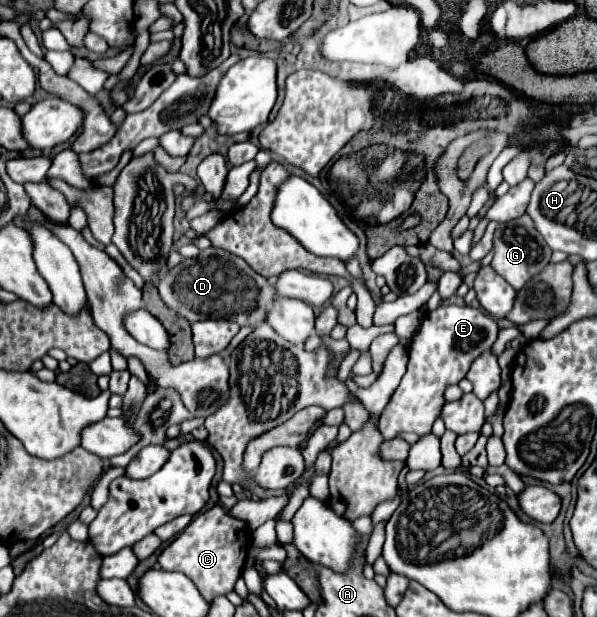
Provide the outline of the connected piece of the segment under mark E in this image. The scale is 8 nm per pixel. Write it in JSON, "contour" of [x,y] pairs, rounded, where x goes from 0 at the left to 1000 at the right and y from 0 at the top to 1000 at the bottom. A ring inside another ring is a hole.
{"contour":[[[737,494],[717,507],[690,549],[683,601],[637,676],[637,702],[643,712],[663,708],[670,699],[690,699],[697,705],[720,702],[744,656],[740,630],[781,611],[791,585],[827,559],[834,536],[834,524],[824,511],[784,494]]]}

